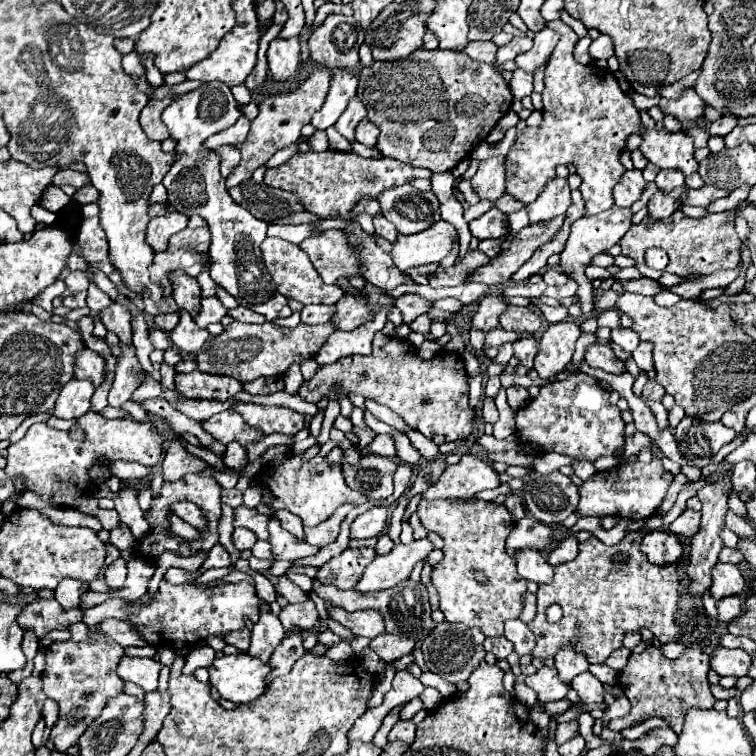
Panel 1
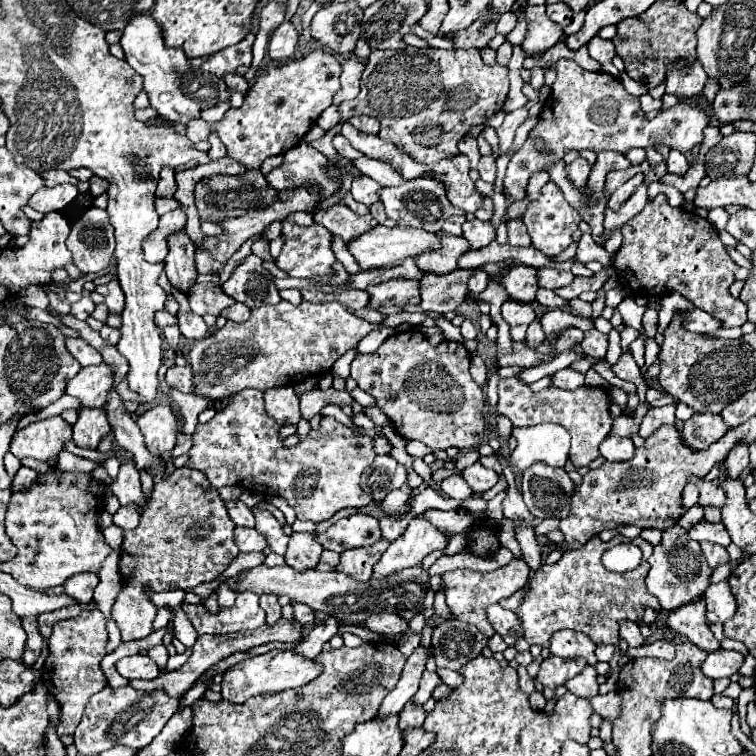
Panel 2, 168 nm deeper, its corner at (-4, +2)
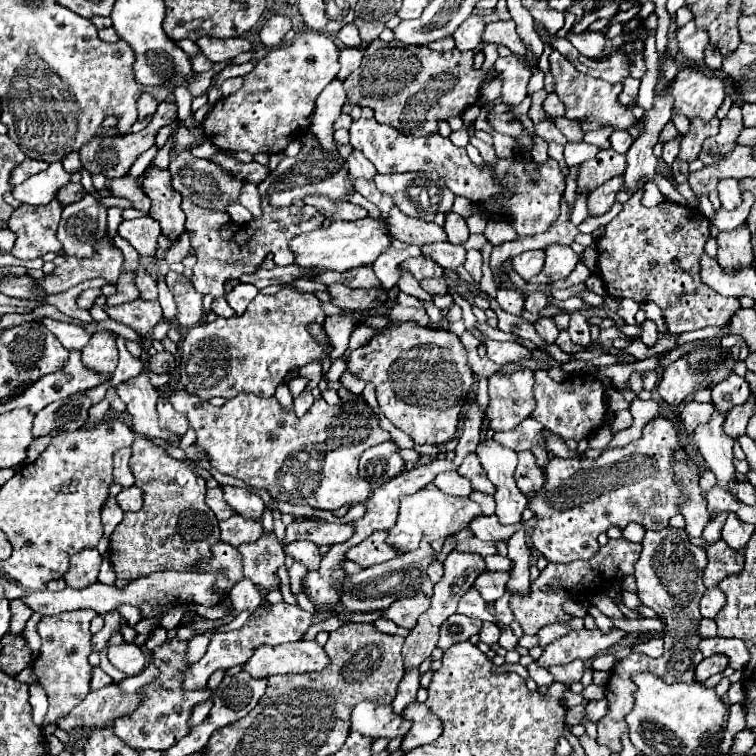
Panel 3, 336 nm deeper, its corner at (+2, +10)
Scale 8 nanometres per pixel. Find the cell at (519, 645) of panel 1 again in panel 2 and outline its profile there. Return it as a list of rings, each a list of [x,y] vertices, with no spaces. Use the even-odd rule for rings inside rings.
[[[490,605],[486,609],[486,617],[490,621],[490,625],[494,627],[494,631],[498,635],[502,635],[502,639],[514,647],[516,639],[522,637],[522,629],[520,629],[520,621],[516,621],[516,613],[514,611],[508,611],[508,609],[502,609],[500,605]]]

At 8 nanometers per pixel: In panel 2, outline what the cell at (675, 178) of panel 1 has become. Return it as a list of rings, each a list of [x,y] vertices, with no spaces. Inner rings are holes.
[[[672,149],[670,151],[670,157],[668,157],[668,173],[676,173],[676,175],[684,175],[688,171],[688,161],[684,157],[684,153],[680,153],[678,149]]]

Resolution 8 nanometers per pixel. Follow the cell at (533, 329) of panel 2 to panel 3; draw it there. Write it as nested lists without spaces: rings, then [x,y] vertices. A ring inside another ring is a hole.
[[[538,291],[538,293],[530,293],[530,295],[526,297],[526,305],[524,305],[524,309],[526,309],[528,313],[532,313],[532,315],[540,315],[540,311],[542,311],[546,305],[548,305],[546,295]]]

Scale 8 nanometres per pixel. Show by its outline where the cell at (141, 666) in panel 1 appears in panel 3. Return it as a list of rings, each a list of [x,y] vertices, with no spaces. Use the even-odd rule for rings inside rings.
[[[122,643],[118,647],[110,647],[108,659],[116,669],[126,673],[128,677],[138,675],[146,667],[146,657],[144,657],[142,649],[134,643]]]

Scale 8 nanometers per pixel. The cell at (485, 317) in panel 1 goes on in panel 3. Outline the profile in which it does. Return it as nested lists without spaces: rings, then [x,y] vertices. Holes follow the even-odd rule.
[[[524,251],[516,257],[512,257],[512,269],[522,277],[522,279],[532,279],[534,275],[540,273],[544,265],[544,253],[538,251]]]

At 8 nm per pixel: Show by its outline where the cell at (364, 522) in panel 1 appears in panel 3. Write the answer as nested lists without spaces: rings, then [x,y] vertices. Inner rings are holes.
[[[294,521],[286,527],[286,539],[284,543],[296,541],[296,539],[306,539],[316,545],[334,545],[348,541],[354,535],[354,529],[350,529],[350,523],[328,523],[328,521]]]

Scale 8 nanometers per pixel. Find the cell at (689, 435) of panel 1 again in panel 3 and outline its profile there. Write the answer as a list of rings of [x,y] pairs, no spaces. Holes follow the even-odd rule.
[[[696,401],[686,403],[686,407],[680,413],[686,433],[692,433],[698,425],[706,425],[706,421],[710,421],[710,413],[714,413],[712,403],[696,403]]]

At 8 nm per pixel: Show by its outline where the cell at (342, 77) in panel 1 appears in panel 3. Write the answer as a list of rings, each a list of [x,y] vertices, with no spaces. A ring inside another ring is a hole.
[[[354,47],[342,49],[340,51],[340,73],[338,73],[338,79],[344,81],[354,69],[358,69],[360,59],[362,59],[362,51],[360,49],[354,49]]]

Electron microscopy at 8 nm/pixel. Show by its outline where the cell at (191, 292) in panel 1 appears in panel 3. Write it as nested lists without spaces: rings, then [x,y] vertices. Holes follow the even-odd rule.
[[[146,169],[146,179],[142,183],[144,193],[152,199],[150,215],[158,219],[162,233],[170,241],[178,241],[180,235],[184,235],[184,211],[180,209],[180,193],[172,189],[170,183],[170,171],[160,169]]]

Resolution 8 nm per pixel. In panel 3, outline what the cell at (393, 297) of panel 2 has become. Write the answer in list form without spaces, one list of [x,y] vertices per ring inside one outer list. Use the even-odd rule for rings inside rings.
[[[426,257],[406,259],[406,261],[400,263],[398,269],[400,269],[400,271],[408,271],[408,273],[412,273],[418,281],[432,279],[432,277],[442,277],[442,269],[438,267],[438,263],[434,263],[432,259],[426,259]]]

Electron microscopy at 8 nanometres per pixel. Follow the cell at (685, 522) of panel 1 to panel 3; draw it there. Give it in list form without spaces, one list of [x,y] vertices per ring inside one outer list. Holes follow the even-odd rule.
[[[728,513],[726,517],[726,523],[722,527],[722,539],[734,549],[734,551],[740,551],[748,545],[750,541],[750,535],[754,531],[754,525],[752,523],[742,523],[736,513]]]

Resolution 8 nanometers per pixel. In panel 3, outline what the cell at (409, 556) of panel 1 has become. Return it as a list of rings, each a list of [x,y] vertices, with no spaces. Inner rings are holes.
[[[430,483],[424,489],[420,489],[418,493],[404,495],[400,499],[400,515],[398,515],[396,525],[388,531],[388,545],[398,549],[398,553],[414,551],[414,549],[418,549],[420,541],[432,543],[436,539],[444,539],[452,533],[466,529],[468,523],[480,513],[482,513],[480,507],[474,501],[470,501],[468,497],[446,495],[434,483]]]

